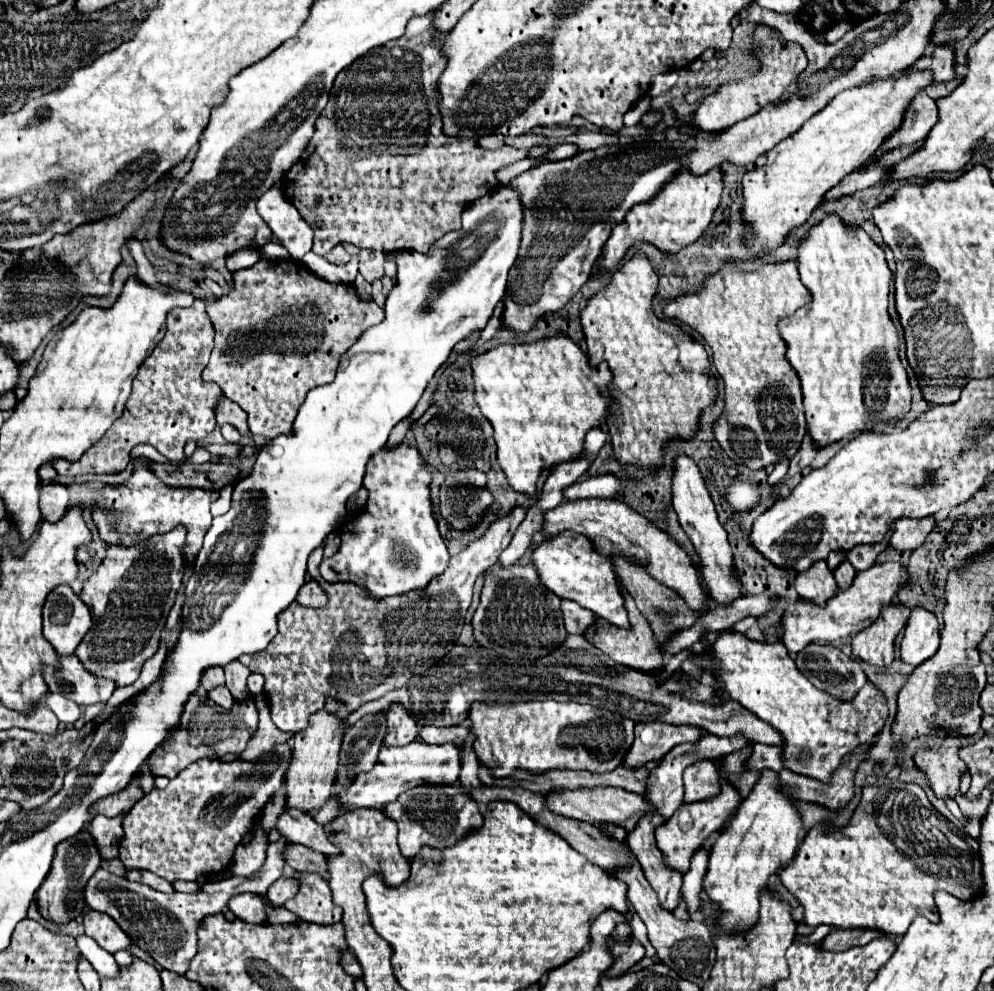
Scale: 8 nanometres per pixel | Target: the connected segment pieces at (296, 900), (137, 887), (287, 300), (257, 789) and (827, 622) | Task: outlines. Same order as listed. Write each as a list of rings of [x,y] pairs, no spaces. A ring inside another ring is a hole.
[[[300,873],[298,893],[284,903],[288,911],[298,915],[302,921],[312,923],[336,923],[342,919],[342,909],[334,905],[328,883],[318,873]]]
[[[284,837],[270,843],[268,861],[264,863],[264,869],[260,869],[260,873],[252,877],[230,877],[230,879],[206,883],[196,893],[180,893],[180,891],[160,893],[144,883],[132,883],[100,867],[92,877],[94,885],[86,885],[84,899],[94,911],[108,913],[140,949],[144,949],[154,957],[154,961],[162,969],[186,973],[190,959],[196,955],[196,925],[206,915],[224,911],[228,899],[240,893],[250,891],[264,895],[266,889],[282,875],[284,861],[280,861],[280,845],[284,845]]]
[[[266,261],[234,273],[234,289],[212,303],[206,303],[206,311],[214,323],[216,339],[202,379],[216,381],[224,395],[238,403],[248,413],[248,427],[252,435],[276,437],[292,429],[292,421],[312,387],[326,385],[336,375],[336,365],[356,337],[370,325],[384,319],[384,311],[374,301],[360,299],[354,285],[328,283],[316,277],[300,261]]]
[[[292,741],[276,745],[270,753],[262,755],[260,761],[264,761],[266,767],[262,767],[260,763],[240,763],[238,759],[200,759],[184,769],[180,775],[176,775],[166,789],[152,789],[152,793],[144,795],[124,819],[124,837],[120,841],[120,859],[124,867],[148,869],[158,877],[168,879],[170,883],[176,879],[194,881],[200,875],[226,871],[232,861],[232,849],[236,849],[238,841],[252,827],[252,821],[262,813],[266,801],[280,787],[280,781],[292,761]]]
[[[876,563],[866,571],[856,573],[852,585],[848,589],[838,589],[834,597],[826,601],[826,605],[818,605],[810,599],[798,599],[796,605],[784,611],[780,619],[780,641],[788,649],[788,653],[800,653],[812,641],[832,643],[842,637],[852,637],[866,629],[876,617],[880,609],[894,601],[898,589],[908,581],[908,573],[900,563]]]

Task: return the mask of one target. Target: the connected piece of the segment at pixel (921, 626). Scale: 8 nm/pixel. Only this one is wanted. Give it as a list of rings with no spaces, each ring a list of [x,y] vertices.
[[[914,607],[900,641],[900,659],[918,665],[930,659],[938,651],[938,645],[940,627],[936,615],[924,607]]]

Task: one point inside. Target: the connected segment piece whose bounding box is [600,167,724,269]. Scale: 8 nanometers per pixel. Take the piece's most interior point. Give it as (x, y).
(680, 212)

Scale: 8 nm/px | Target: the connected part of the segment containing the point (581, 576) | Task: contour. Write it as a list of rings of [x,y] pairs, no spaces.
[[[562,531],[550,539],[544,539],[532,551],[532,565],[538,571],[540,583],[550,589],[560,599],[570,599],[596,613],[618,627],[628,627],[628,617],[624,609],[624,599],[618,589],[618,579],[612,569],[612,561],[598,555],[592,543],[584,535],[576,535],[572,531]]]

